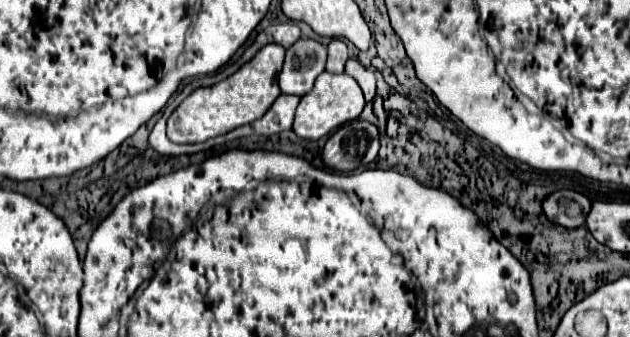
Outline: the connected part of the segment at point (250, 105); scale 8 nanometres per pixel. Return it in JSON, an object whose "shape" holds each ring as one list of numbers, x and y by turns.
{"shape":[[265,45,257,51,257,55,241,65,227,79,211,85,195,89,169,117,167,121,167,137,173,143,203,143,211,137,229,133,235,127,253,123,273,105,273,101,281,95,277,85,277,73,283,67,285,49,281,45]]}

